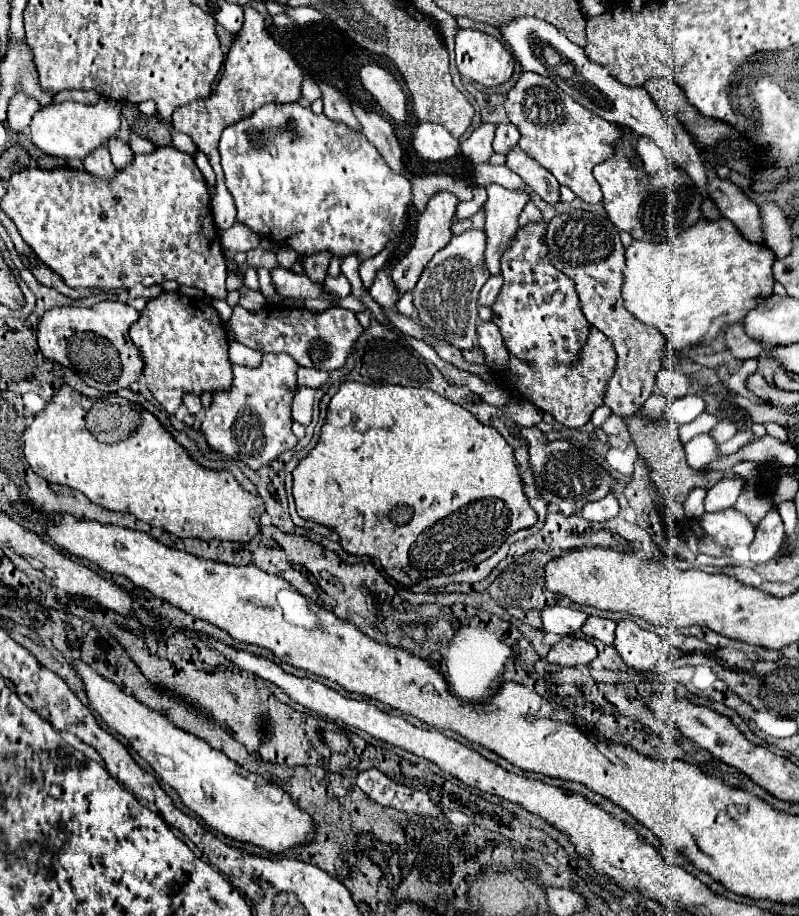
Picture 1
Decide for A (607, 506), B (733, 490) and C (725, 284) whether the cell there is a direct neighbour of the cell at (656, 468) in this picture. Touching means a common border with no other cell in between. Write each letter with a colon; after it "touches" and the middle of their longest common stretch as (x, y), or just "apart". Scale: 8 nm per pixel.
A: apart
B: touches (720, 480)
C: apart

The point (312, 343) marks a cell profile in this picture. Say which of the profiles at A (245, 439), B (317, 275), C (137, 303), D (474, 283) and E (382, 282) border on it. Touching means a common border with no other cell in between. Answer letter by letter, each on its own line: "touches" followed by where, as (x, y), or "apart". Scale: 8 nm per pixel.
A: touches (286, 354)
B: apart
C: apart
D: apart
E: apart

